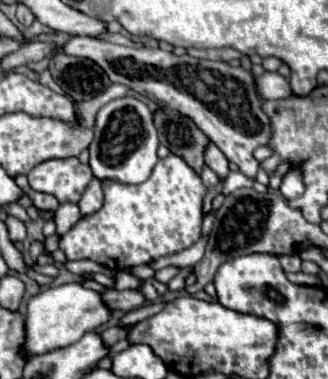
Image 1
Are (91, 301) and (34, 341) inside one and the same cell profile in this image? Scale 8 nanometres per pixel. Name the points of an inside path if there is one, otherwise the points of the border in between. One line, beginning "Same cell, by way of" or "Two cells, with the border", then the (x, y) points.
Same cell, by way of (60, 313)

